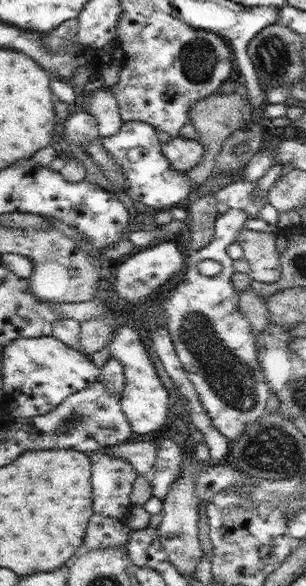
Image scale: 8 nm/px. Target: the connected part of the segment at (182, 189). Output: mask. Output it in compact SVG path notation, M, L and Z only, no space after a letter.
M124 121L115 135L102 137L100 141L127 178L127 194L132 200L148 207L170 209L191 195L193 182L186 173L172 169L163 155L157 132L146 121Z

